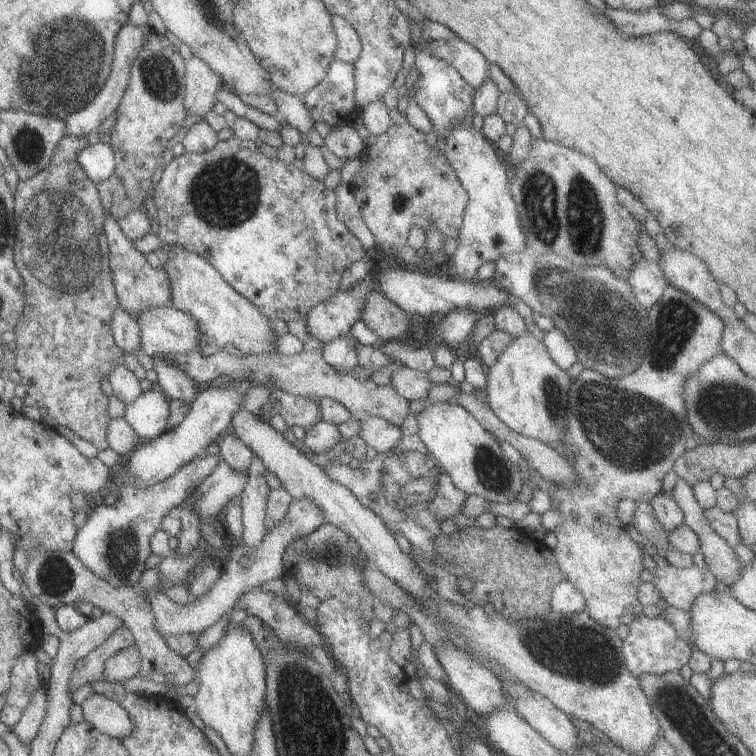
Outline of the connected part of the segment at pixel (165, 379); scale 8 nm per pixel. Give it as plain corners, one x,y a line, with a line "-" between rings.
153,358
153,370
157,372
157,382
155,388
171,402
171,400
181,400
185,404
191,404
193,398
197,396
195,382
187,378
179,368
171,366
169,362
161,358

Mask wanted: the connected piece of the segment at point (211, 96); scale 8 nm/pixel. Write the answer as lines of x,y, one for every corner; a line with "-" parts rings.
191,56
185,60
185,74
183,74
183,106
189,114
199,114
201,118
211,110
217,102
217,92
223,88
221,76
217,76
203,60

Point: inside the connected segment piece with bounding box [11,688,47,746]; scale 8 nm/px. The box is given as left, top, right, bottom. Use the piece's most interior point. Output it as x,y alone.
25,728

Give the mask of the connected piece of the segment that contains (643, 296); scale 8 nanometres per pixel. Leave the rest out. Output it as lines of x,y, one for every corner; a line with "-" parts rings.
643,258
635,262
635,266
627,276
627,282
631,286
635,302
643,308
649,308
651,304
655,304
667,286
667,278
661,266

